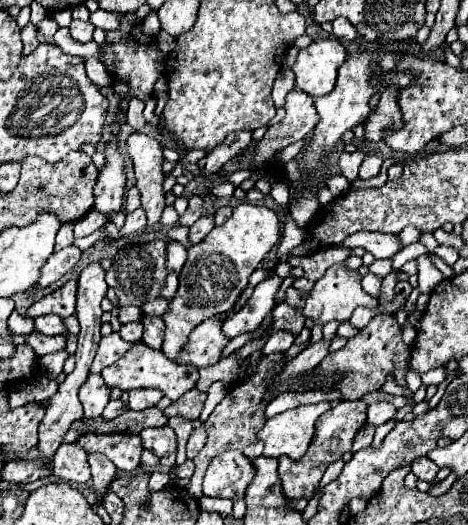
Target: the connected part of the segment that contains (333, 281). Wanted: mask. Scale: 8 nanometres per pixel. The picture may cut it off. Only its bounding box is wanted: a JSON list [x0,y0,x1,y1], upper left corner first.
[286,263,378,323]

